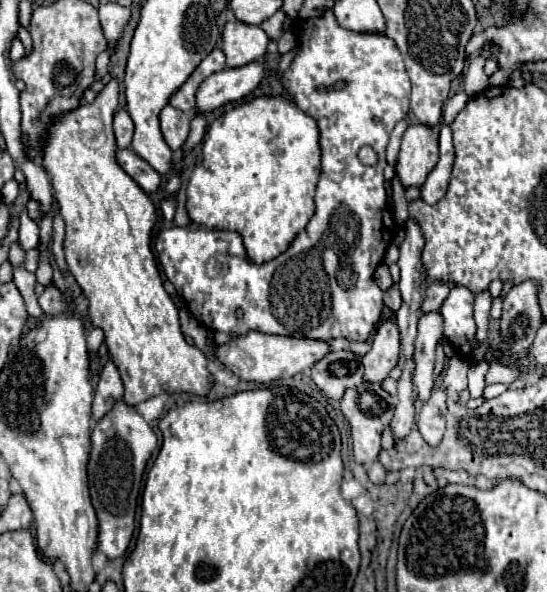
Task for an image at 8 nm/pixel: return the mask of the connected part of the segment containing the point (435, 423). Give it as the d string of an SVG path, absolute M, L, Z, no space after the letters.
M433 389L431 399L423 403L423 409L417 415L417 427L429 445L439 445L439 441L443 439L445 413L447 413L445 389Z

